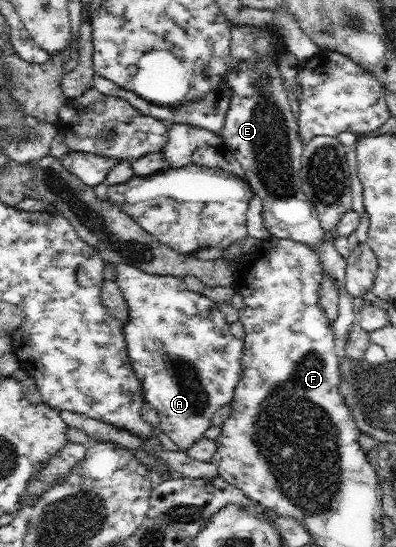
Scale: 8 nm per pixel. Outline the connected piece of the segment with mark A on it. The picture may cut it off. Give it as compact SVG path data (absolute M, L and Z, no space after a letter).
M118 263L118 265L115 266L117 269L115 282L123 293L126 304L128 304L128 321L123 325L122 332L124 332L130 364L132 365L136 376L140 379L142 387L144 387L145 402L152 405L158 412L161 424L159 430L170 437L182 451L186 451L186 449L192 447L192 445L204 435L204 431L212 425L214 413L216 413L220 407L229 405L233 401L236 385L238 385L243 375L241 360L244 356L244 341L237 339L234 334L232 334L230 324L226 321L225 313L222 313L222 310L215 302L212 301L210 297L206 297L203 293L190 291L186 286L183 277L160 274L150 275L149 273L138 269L136 266L128 265L126 263Z

